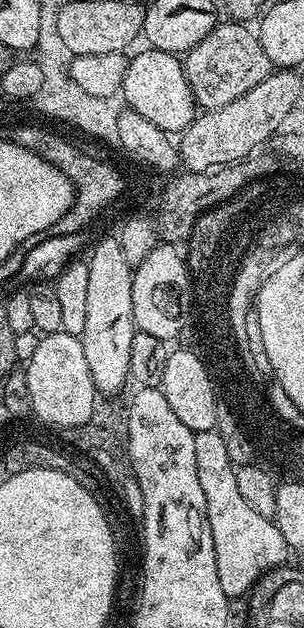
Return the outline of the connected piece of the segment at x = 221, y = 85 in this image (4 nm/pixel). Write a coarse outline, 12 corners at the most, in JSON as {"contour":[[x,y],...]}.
{"contour":[[221,20],[183,65],[194,103],[223,108],[271,72],[256,33]]}

